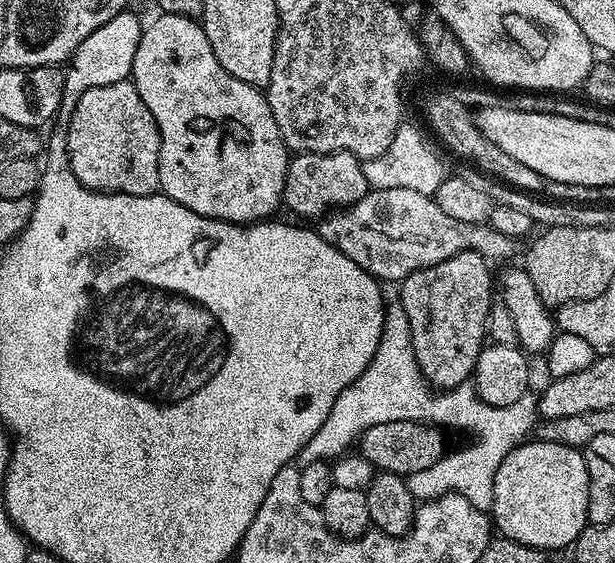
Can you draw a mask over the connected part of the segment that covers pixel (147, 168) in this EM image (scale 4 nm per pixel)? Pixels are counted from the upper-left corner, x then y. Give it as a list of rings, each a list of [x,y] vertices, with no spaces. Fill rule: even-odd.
[[[126,79],[93,87],[78,99],[69,120],[65,160],[71,165],[71,176],[76,177],[80,185],[92,191],[142,197],[160,192],[159,128],[149,107],[141,103],[134,81]]]

